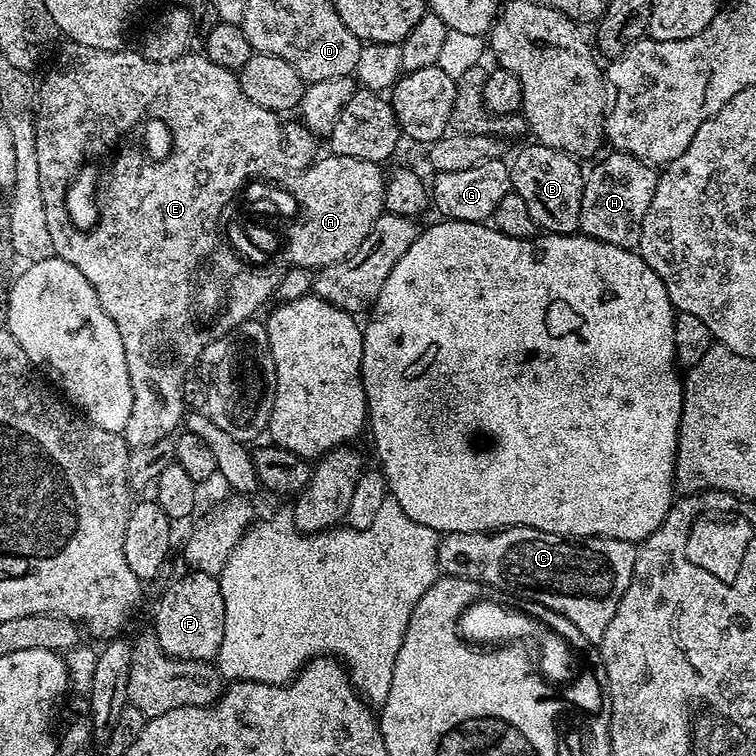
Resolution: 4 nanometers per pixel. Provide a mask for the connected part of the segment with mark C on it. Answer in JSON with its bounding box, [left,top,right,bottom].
[436,526,637,646]

